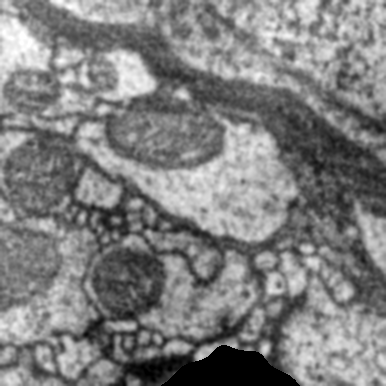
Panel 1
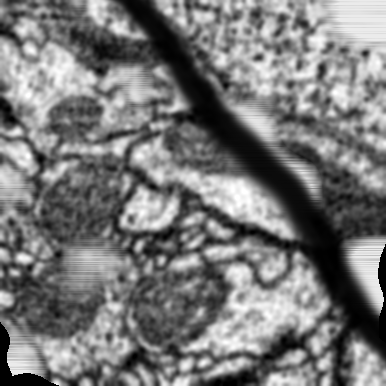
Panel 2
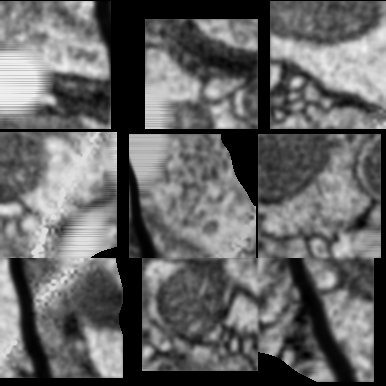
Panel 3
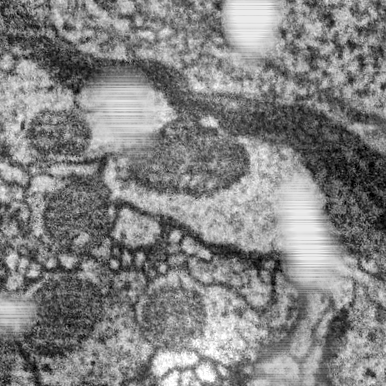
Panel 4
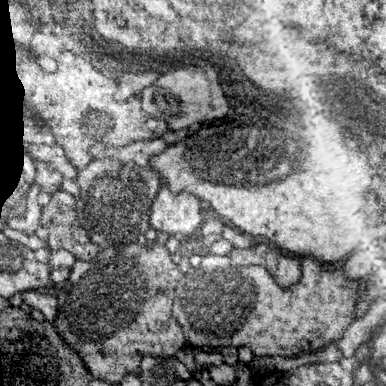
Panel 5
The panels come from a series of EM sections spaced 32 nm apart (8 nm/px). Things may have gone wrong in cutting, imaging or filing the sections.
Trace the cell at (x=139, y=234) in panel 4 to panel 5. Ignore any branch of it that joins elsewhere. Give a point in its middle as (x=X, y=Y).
(x=179, y=214)

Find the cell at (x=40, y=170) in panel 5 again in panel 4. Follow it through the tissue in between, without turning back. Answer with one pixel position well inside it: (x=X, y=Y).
(x=6, y=194)

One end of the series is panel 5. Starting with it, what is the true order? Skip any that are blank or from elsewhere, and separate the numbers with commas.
5, 2, 1, 3, 4

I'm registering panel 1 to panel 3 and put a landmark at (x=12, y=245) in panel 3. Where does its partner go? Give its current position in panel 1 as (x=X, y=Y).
(x=129, y=361)

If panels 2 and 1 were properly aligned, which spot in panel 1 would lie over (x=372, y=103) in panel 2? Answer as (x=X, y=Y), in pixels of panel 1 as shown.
(x=362, y=64)

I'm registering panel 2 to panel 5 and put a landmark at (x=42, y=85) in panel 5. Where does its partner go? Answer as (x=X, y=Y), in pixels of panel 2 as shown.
(x=22, y=75)

